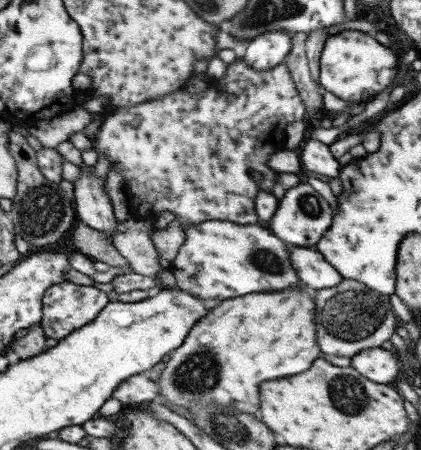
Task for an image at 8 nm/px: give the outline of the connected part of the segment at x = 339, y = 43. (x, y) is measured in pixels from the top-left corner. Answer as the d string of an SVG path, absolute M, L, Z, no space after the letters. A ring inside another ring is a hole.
M340 31L329 36L319 53L320 85L338 99L348 103L368 102L396 77L400 58L395 52L376 42L371 33Z

